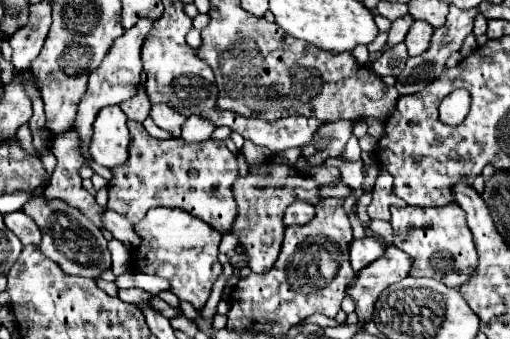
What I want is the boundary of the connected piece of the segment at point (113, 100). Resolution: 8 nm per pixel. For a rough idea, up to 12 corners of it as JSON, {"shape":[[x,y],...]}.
{"shape":[[138,21],[90,73],[74,127],[86,159],[96,113],[134,95],[140,47]]}

